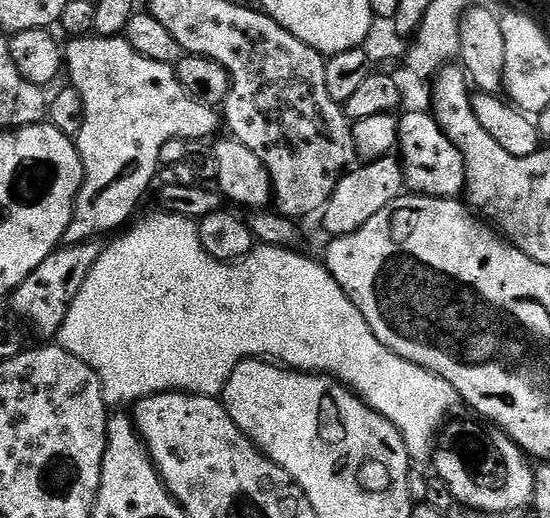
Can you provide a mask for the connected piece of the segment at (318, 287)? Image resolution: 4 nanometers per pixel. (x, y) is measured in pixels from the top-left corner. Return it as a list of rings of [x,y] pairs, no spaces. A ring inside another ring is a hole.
[[[161,210],[155,212],[155,216],[146,216],[138,225],[135,223],[133,226],[127,227],[125,231],[111,239],[115,240],[110,245],[107,243],[103,247],[102,257],[98,259],[96,266],[92,266],[88,278],[84,278],[84,286],[80,286],[80,294],[76,294],[76,298],[70,307],[70,316],[64,318],[62,323],[61,343],[68,346],[70,353],[76,358],[80,358],[80,362],[92,366],[92,370],[102,383],[102,397],[107,406],[126,406],[122,404],[128,406],[133,402],[144,399],[146,396],[155,396],[158,392],[190,392],[193,396],[218,398],[221,397],[228,378],[232,378],[232,370],[236,370],[236,366],[241,360],[269,358],[271,361],[291,370],[325,374],[341,380],[345,387],[361,396],[375,412],[378,412],[384,418],[388,418],[388,422],[392,422],[392,426],[396,426],[396,430],[400,430],[400,434],[404,438],[404,446],[410,451],[411,457],[418,458],[418,456],[426,455],[426,457],[429,457],[431,455],[432,449],[435,447],[434,435],[437,434],[442,419],[453,410],[454,403],[459,403],[458,393],[444,378],[440,378],[434,372],[429,372],[426,368],[421,368],[404,358],[400,358],[392,350],[385,348],[376,338],[376,334],[372,334],[364,314],[360,314],[358,307],[346,297],[346,292],[336,282],[336,278],[330,276],[325,263],[318,261],[317,264],[316,261],[301,256],[298,250],[267,248],[265,246],[255,246],[247,256],[243,256],[237,262],[217,260],[212,258],[212,254],[208,254],[208,250],[204,250],[204,246],[200,242],[198,225],[195,221],[180,214],[172,214]]]

